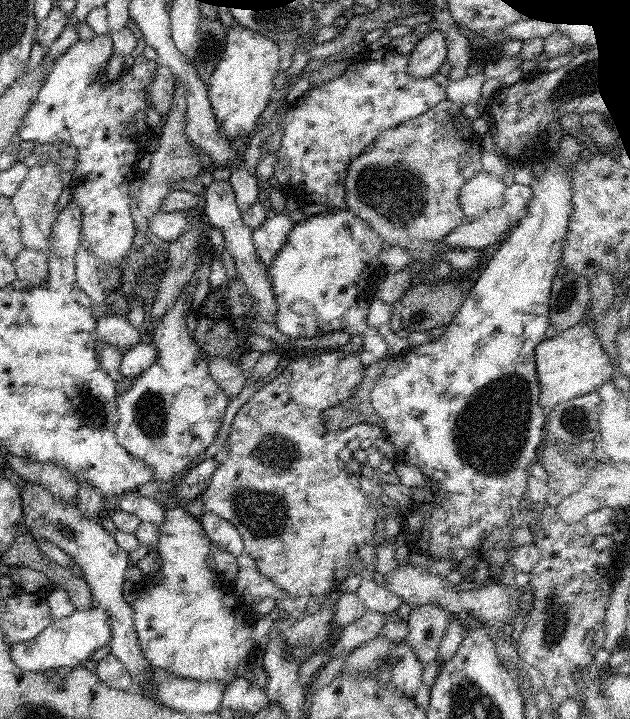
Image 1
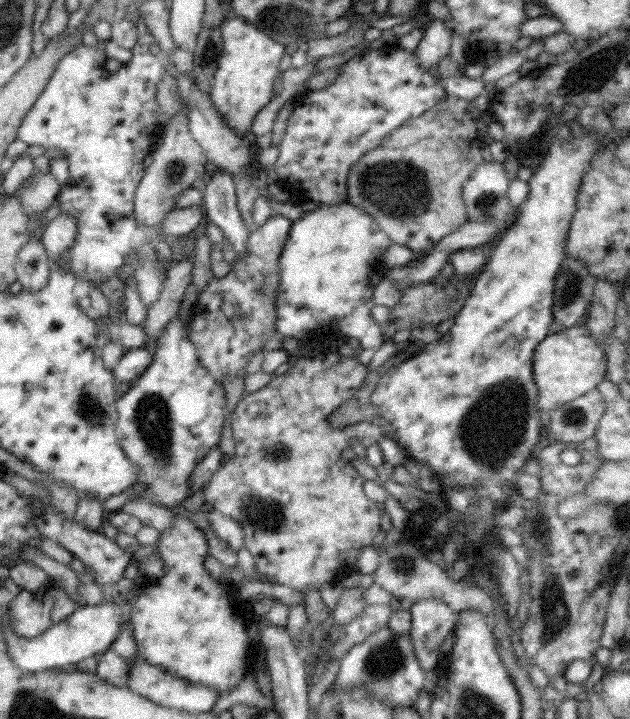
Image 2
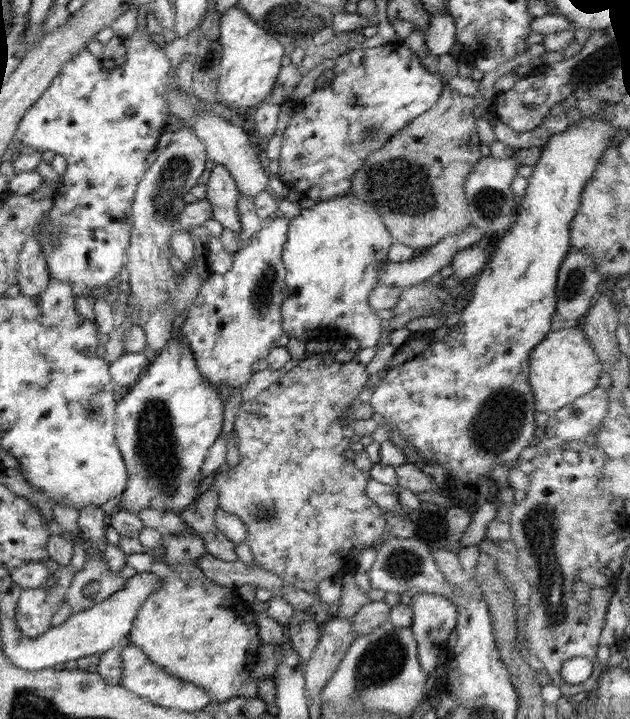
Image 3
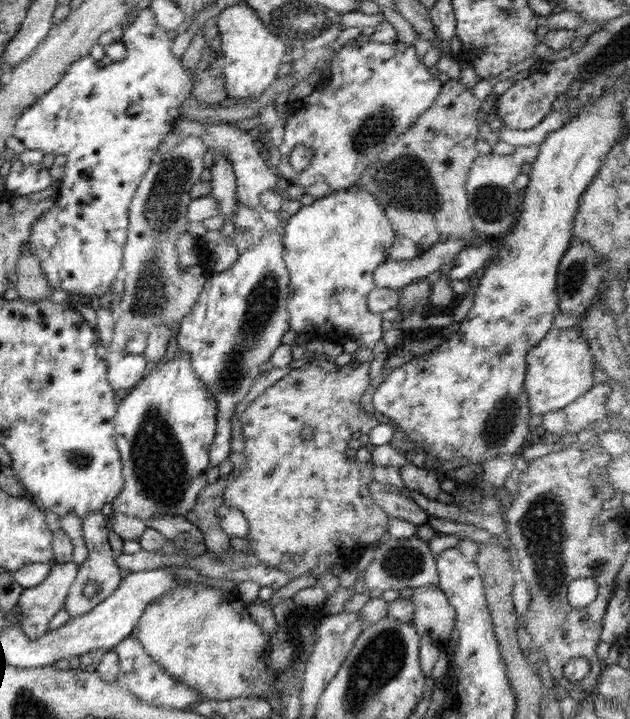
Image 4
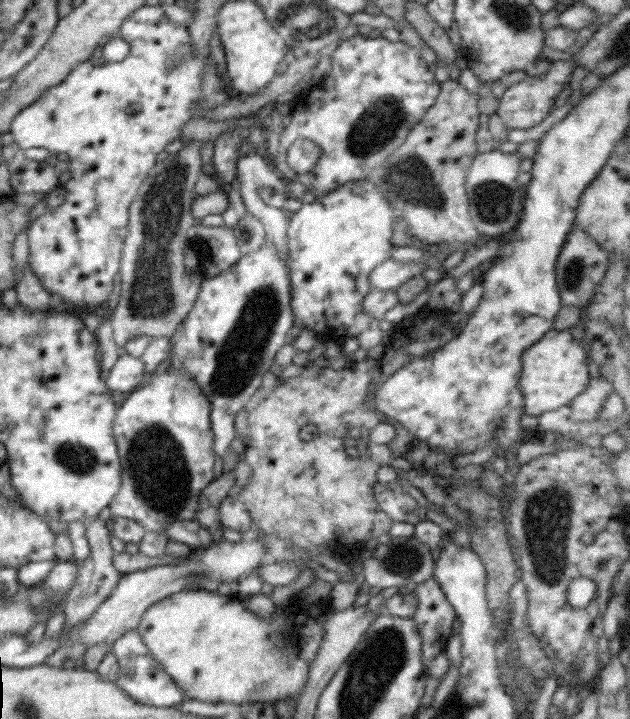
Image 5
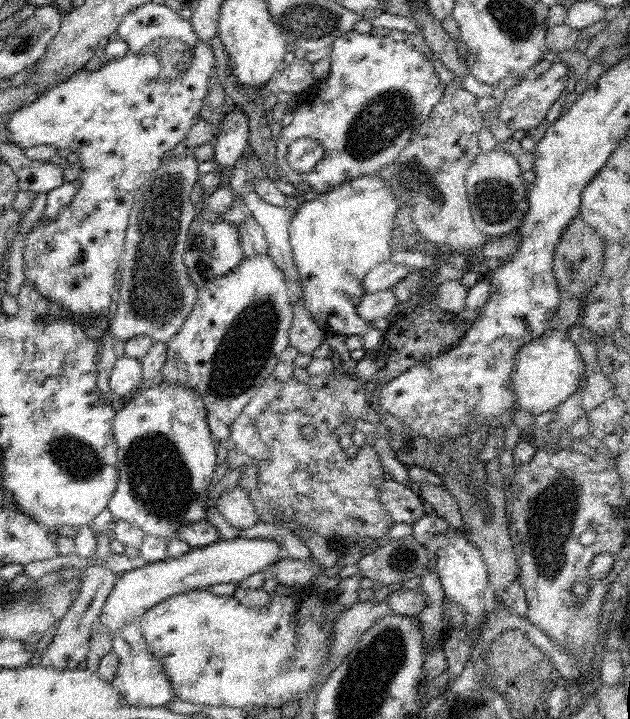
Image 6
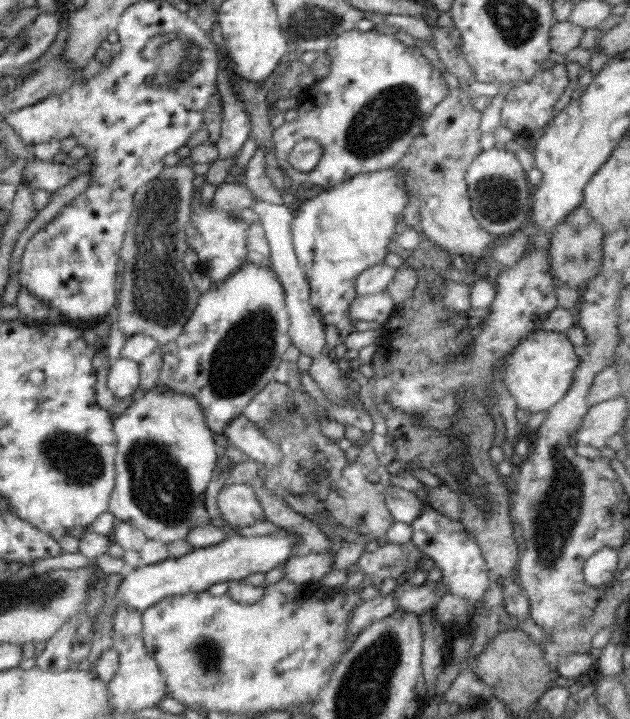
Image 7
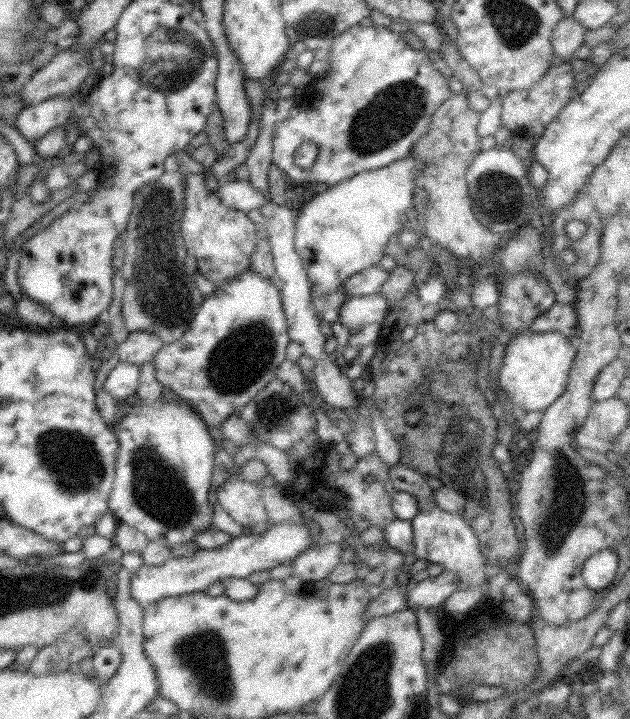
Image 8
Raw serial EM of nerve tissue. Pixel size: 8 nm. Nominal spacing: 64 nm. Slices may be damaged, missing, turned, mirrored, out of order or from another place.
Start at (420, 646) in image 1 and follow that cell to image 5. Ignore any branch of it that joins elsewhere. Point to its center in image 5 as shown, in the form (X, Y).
(435, 620)

